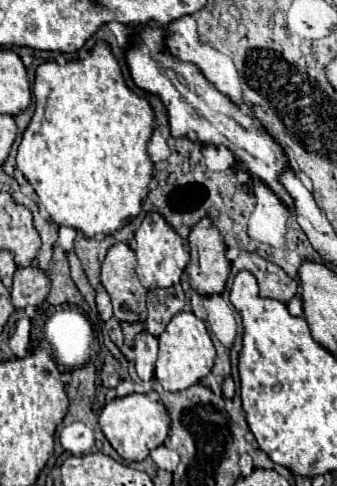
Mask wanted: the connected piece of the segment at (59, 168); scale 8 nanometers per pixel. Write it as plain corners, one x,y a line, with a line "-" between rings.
98,41
96,47
90,51
90,55
82,61
68,61
66,65
58,65
56,61
46,61
42,65
36,67
36,81
34,81
34,105
36,111
32,115
30,125
26,127
26,131
22,133
22,141
18,145
18,155
16,155
16,163
18,169
24,173
24,177
30,181
30,185
34,187
36,195
38,195
38,205
42,209
48,211
48,215
52,217
54,223
58,225
68,225
74,227
76,231
84,233
86,237
94,237
94,235
110,235
118,229
122,229
124,225
128,225
140,211
142,211
142,197
146,197
148,193
148,183
152,179
152,169
154,163
148,157
148,141
152,135
152,125
154,125
154,111
150,107
150,103
146,101
146,97
138,95
136,91
132,91
122,75
122,69
116,61
116,57
110,51
110,45
106,41

